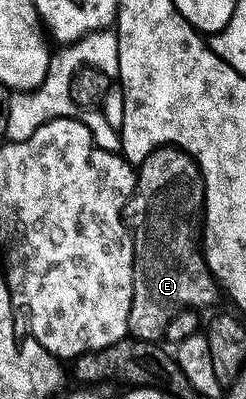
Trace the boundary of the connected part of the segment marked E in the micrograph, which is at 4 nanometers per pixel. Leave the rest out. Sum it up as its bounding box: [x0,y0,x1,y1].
[127,146,220,342]

